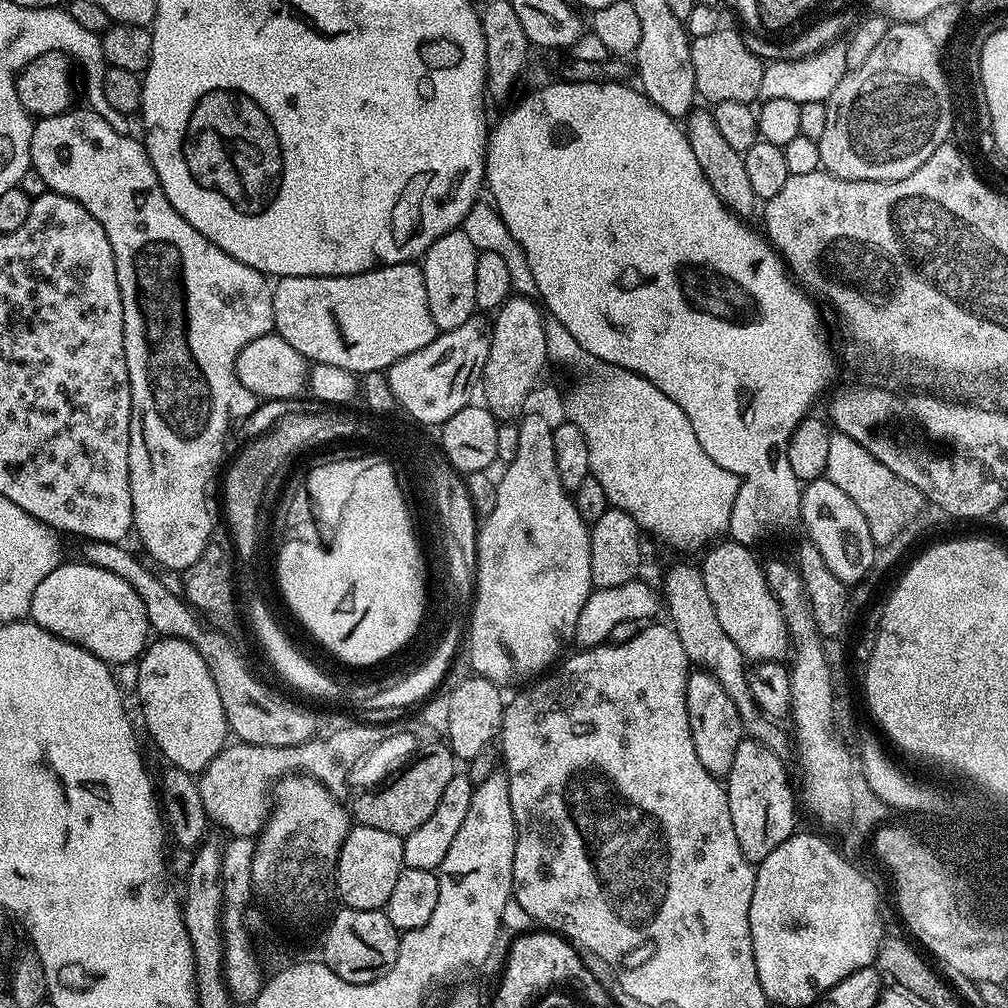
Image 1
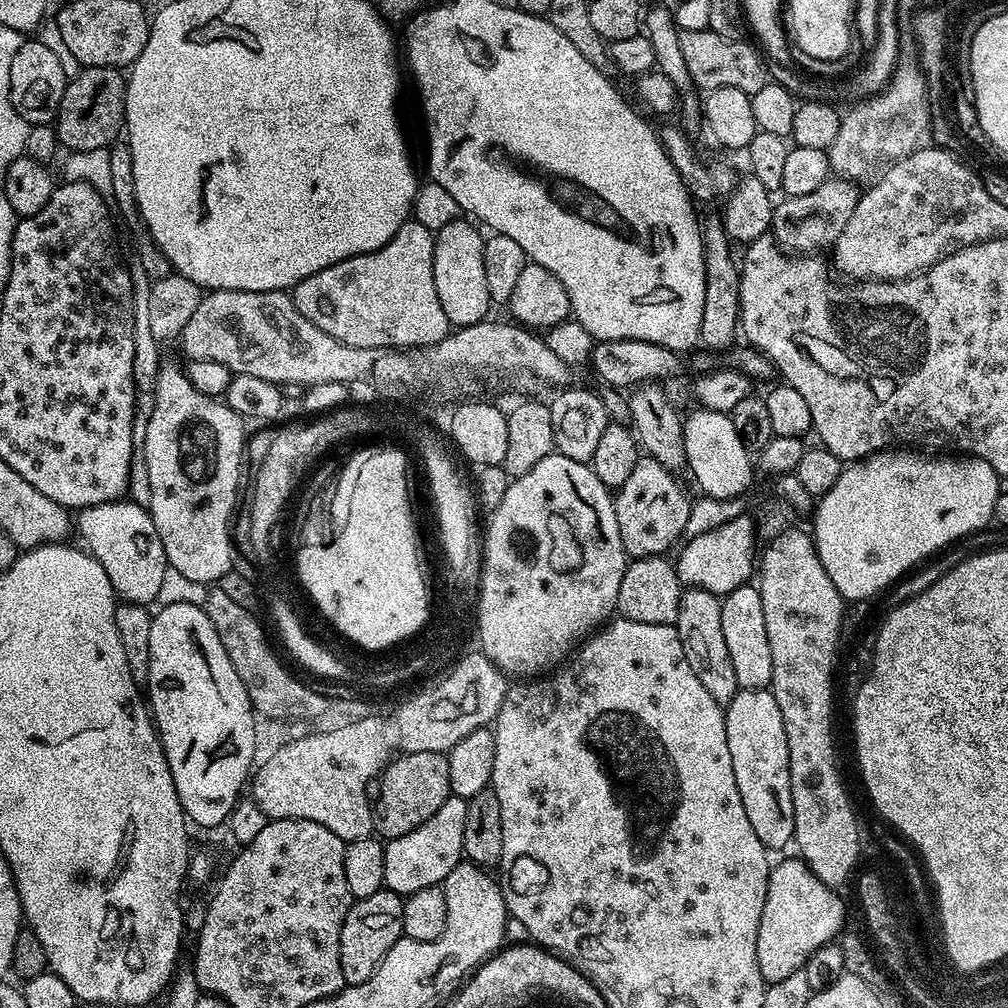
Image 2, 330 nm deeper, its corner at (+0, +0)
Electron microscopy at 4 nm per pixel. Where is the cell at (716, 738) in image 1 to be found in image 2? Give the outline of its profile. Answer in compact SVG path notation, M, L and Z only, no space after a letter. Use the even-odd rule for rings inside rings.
M701 588L681 591L680 609L674 627L682 642L686 662L690 662L690 670L694 670L698 682L706 686L710 698L714 698L721 706L727 706L740 691L740 687L738 678L734 674L734 666L730 663L730 653L726 650L726 638L722 634L720 602L721 597Z

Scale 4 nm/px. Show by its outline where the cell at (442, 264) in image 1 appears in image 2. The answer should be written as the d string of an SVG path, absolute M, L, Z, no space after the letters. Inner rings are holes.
M457 218L434 235L434 290L438 290L438 302L442 302L442 310L453 329L476 324L493 307L490 290L486 290L485 233L471 219Z

